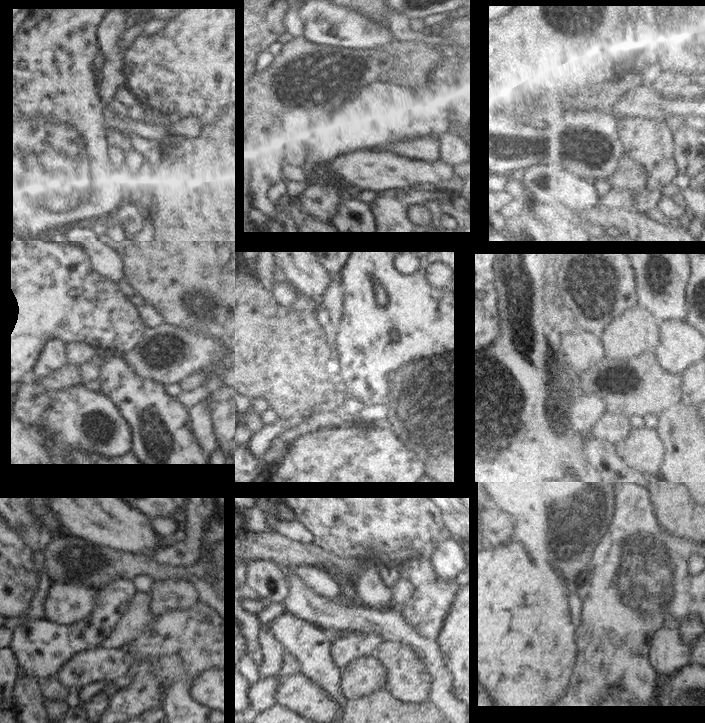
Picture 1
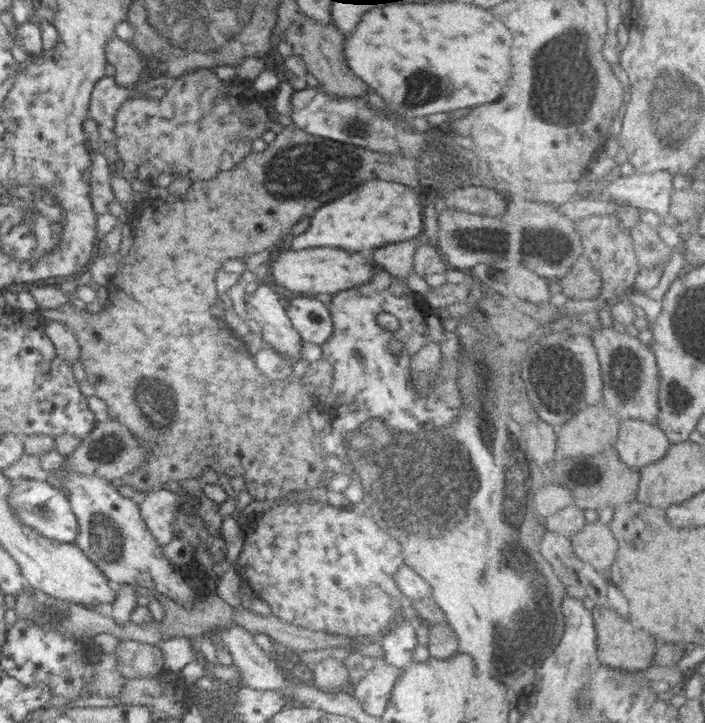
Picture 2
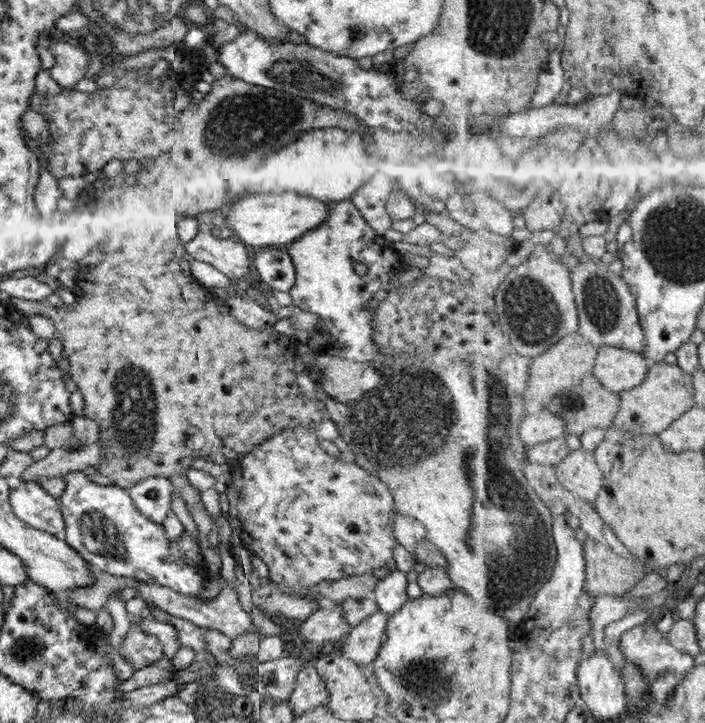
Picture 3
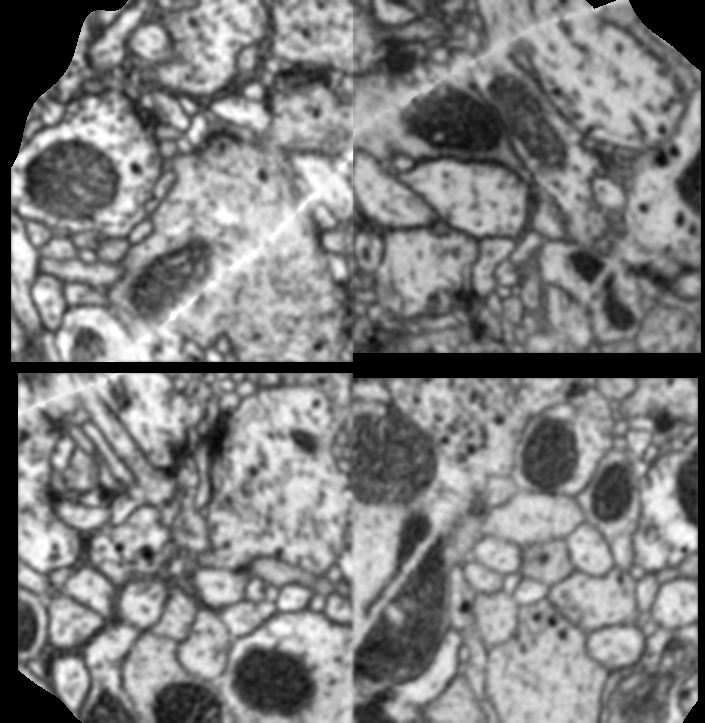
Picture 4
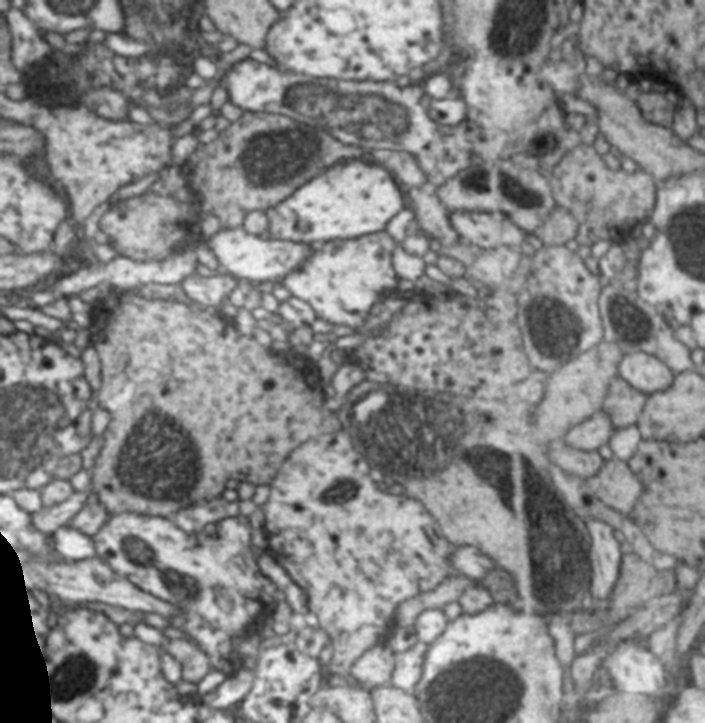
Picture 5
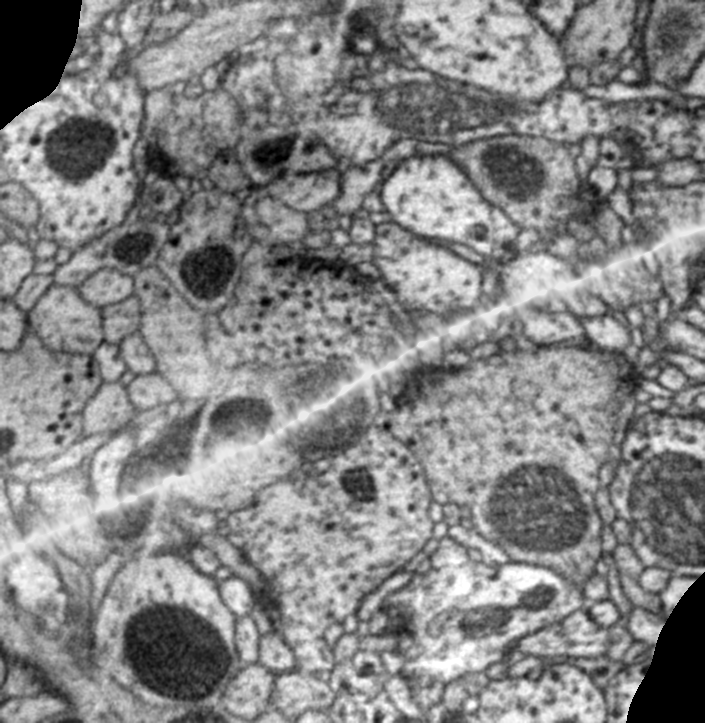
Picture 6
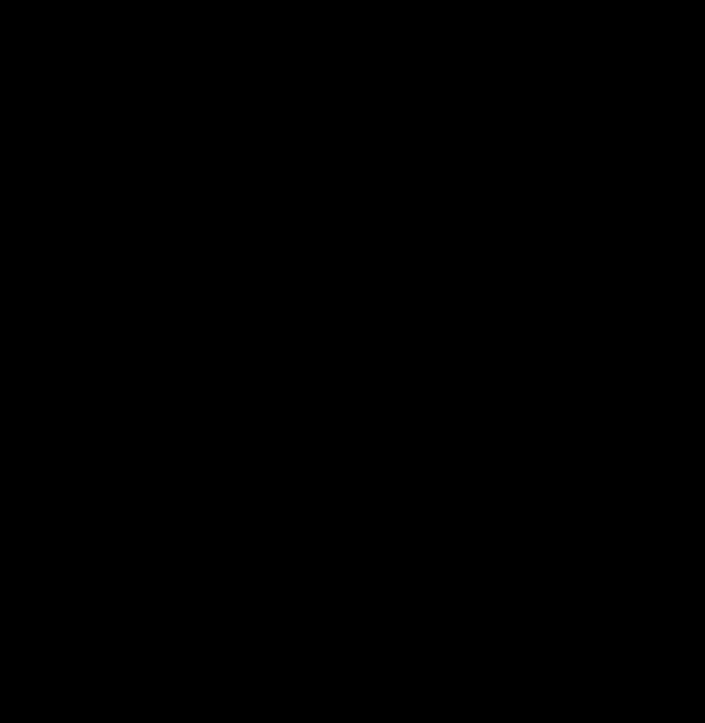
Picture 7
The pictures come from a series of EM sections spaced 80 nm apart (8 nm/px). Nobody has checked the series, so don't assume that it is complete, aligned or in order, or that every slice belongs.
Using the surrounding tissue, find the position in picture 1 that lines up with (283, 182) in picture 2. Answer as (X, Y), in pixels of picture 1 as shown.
(291, 91)

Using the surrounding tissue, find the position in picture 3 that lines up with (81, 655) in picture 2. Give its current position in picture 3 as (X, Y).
(80, 647)

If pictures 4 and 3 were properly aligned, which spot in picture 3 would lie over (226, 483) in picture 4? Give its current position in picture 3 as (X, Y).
(266, 543)

